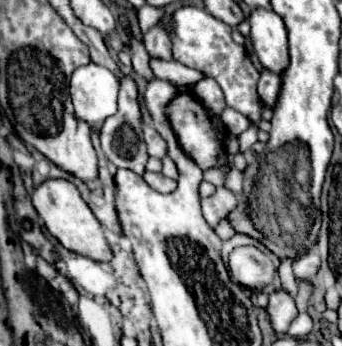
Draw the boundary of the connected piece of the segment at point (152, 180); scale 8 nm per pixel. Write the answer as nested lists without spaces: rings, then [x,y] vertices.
[[[145,171],[143,173],[143,179],[147,181],[149,187],[153,187],[159,193],[171,193],[171,191],[177,189],[177,181],[175,179],[169,179],[169,177],[161,175],[161,173],[149,173],[149,171]]]

